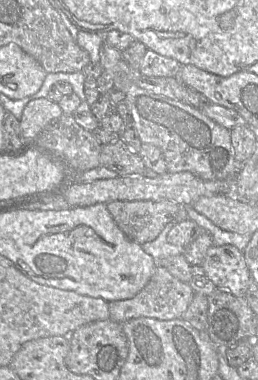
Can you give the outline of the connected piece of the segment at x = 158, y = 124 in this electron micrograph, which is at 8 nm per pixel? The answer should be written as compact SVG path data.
M105 41L100 48L100 63L105 72L108 72L112 76L114 87L125 93L126 98L123 102L127 104L132 114L133 128L137 132L141 142L152 144L162 151L167 172L188 171L203 180L224 180L233 178L237 174L239 164L234 157L230 130L207 117L199 108L163 95L156 95L137 86L129 78L129 65L123 60L121 52Z

